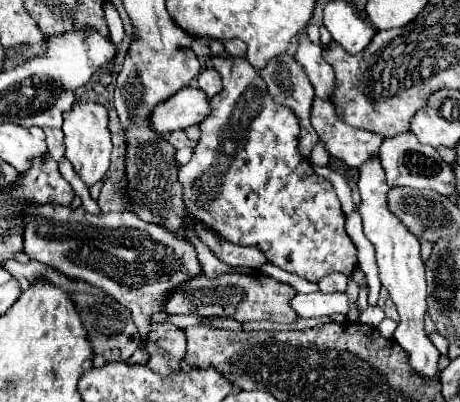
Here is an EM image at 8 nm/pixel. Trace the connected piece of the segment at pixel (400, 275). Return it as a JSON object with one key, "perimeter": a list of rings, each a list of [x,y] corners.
{"perimeter":[[[372,160],[362,164],[360,168],[360,180],[358,190],[362,196],[362,204],[358,208],[362,222],[364,222],[364,234],[376,248],[376,264],[382,286],[388,290],[392,302],[398,308],[400,322],[394,332],[394,340],[404,348],[408,354],[410,368],[422,376],[424,380],[440,380],[438,360],[440,352],[432,344],[432,340],[426,334],[424,328],[424,314],[426,314],[426,278],[424,278],[424,262],[420,258],[420,242],[402,226],[402,222],[388,210],[386,194],[388,184],[384,180],[384,170],[380,166],[380,160]]]}

